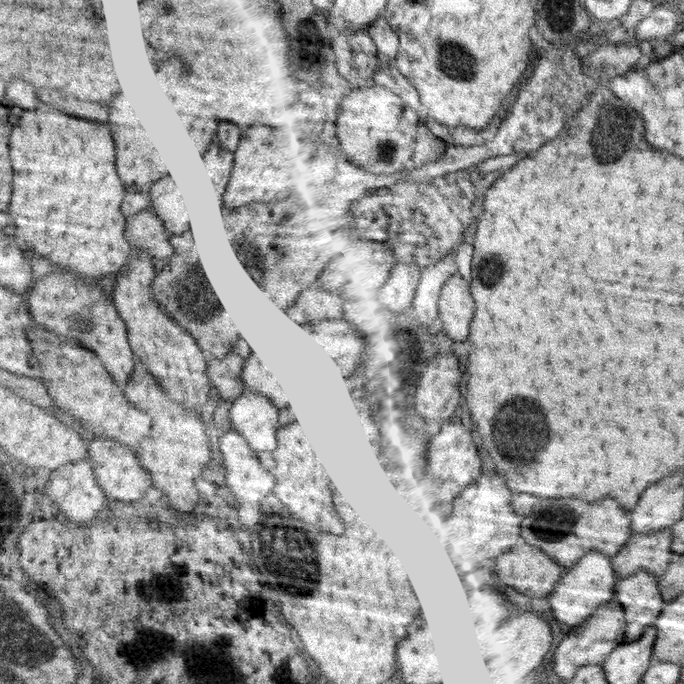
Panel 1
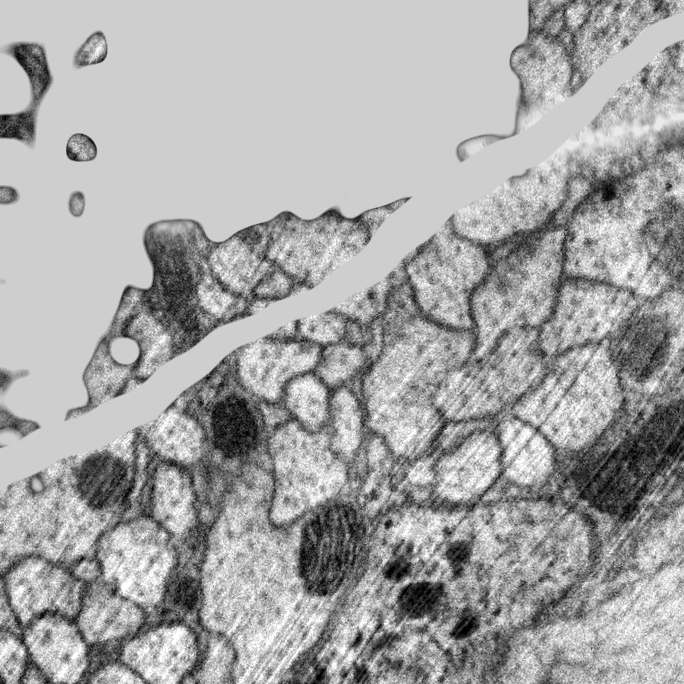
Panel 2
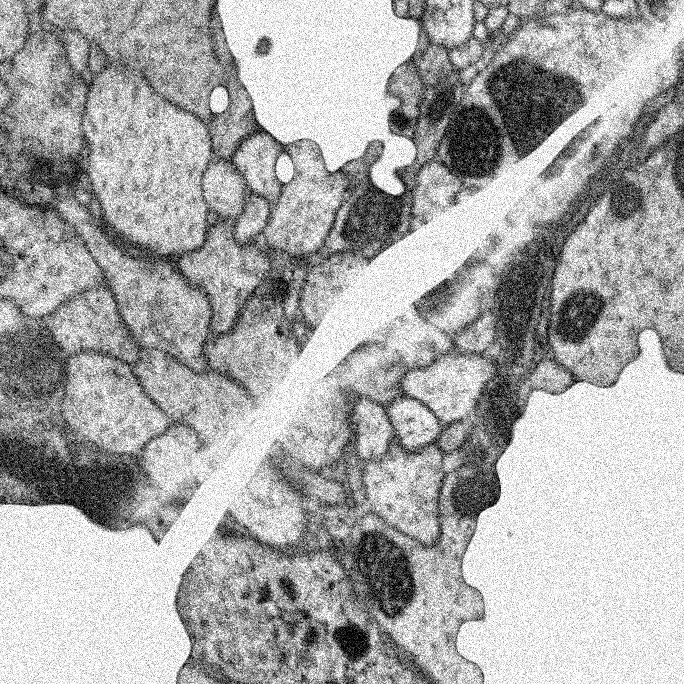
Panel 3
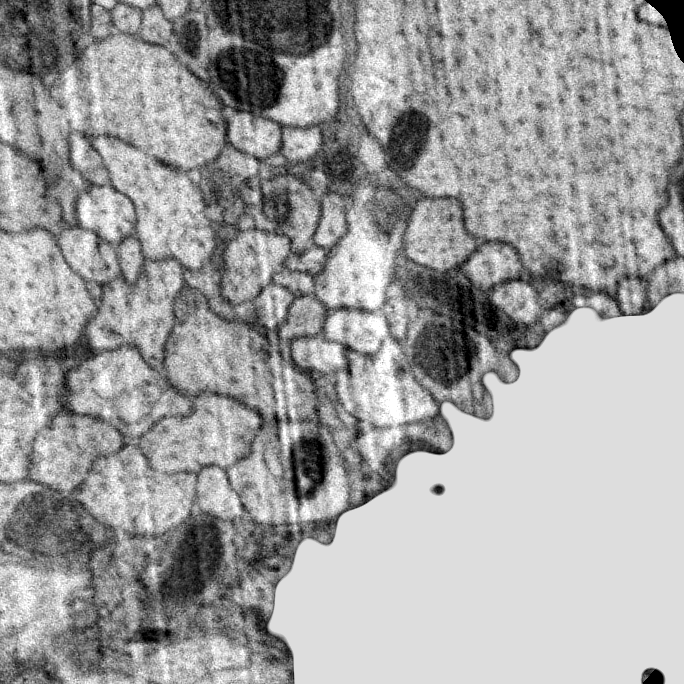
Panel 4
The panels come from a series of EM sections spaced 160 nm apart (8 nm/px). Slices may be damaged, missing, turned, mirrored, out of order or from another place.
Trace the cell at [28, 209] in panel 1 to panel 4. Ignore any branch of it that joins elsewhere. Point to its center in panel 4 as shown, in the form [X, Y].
[18, 291]

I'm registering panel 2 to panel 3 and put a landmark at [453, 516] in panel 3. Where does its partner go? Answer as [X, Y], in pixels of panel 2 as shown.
[256, 490]

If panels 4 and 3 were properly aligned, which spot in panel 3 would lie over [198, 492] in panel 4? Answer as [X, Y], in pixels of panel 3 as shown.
[167, 430]

